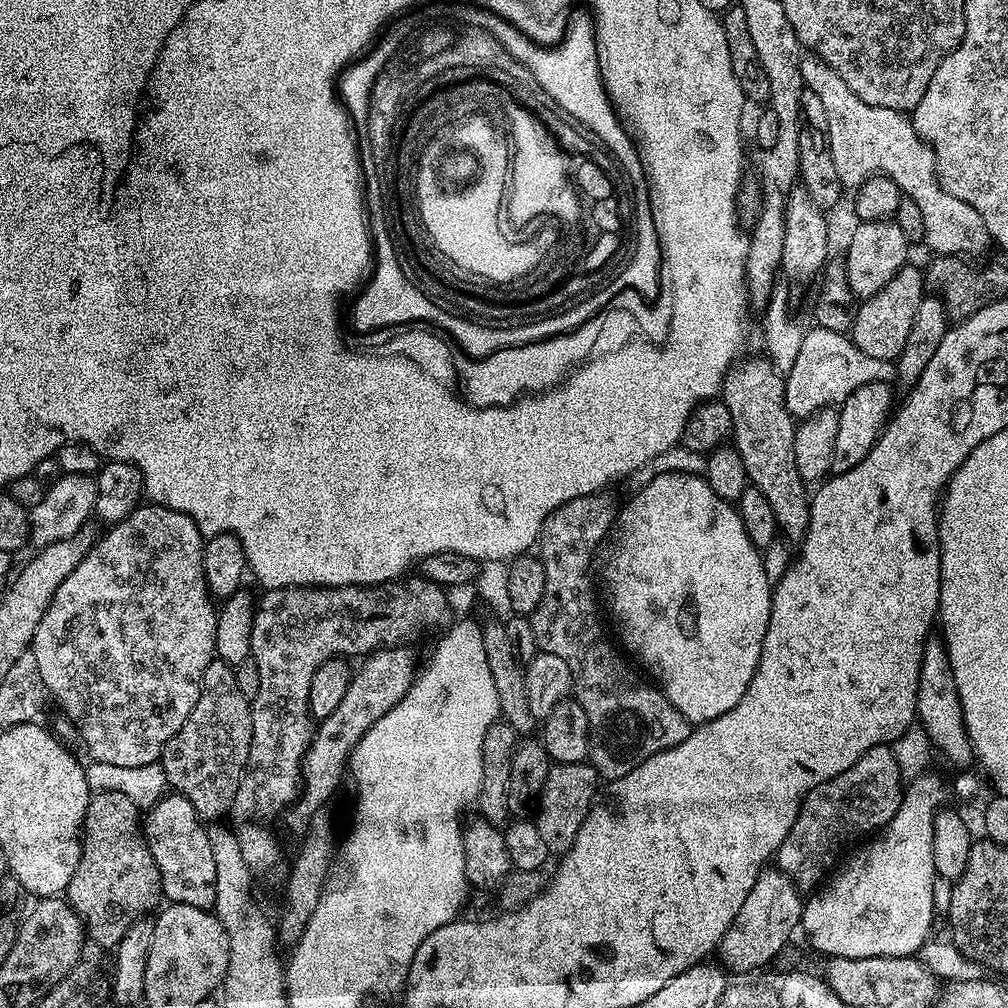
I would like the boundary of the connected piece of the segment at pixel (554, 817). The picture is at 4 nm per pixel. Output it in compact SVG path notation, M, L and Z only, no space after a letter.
M553 763L549 767L546 774L546 782L542 786L538 797L538 805L536 816L534 812L534 823L538 830L538 835L542 837L542 842L546 842L546 850L553 857L559 858L570 850L570 846L574 846L574 842L578 838L578 830L582 826L582 822L586 818L588 809L593 807L596 796L596 780L598 781L598 773L591 763L583 764L558 764Z

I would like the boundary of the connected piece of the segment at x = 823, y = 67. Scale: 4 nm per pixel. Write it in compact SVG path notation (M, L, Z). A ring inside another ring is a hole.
M805 55L800 65L804 87L818 94L826 110L822 124L828 133L830 154L841 185L858 186L873 174L888 176L901 193L918 202L918 210L922 210L922 218L926 222L923 243L929 244L933 253L964 258L969 255L967 252L980 252L990 244L978 210L974 210L974 206L966 206L966 202L941 188L932 148L916 133L916 127L905 113L862 102L862 98L858 98L858 94L854 94L854 90L850 90L850 86L838 78L836 71L818 56Z

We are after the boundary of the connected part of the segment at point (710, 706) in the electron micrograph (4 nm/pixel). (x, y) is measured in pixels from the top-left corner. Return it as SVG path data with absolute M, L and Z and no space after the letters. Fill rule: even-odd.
M671 472L654 478L644 488L635 489L632 501L619 509L614 525L616 549L604 568L604 580L608 583L608 600L612 603L612 616L620 627L619 643L629 648L634 655L652 671L651 679L655 681L665 698L679 710L688 723L699 726L726 714L726 710L734 710L746 694L746 686L750 686L750 678L754 678L754 670L758 666L758 658L762 654L762 642L766 638L766 630L770 626L770 610L772 609L773 581L768 581L768 572L764 569L761 549L750 542L750 534L746 534L746 526L742 526L740 509L731 500L718 498L714 490L710 490L707 479L703 475L691 476L685 472Z

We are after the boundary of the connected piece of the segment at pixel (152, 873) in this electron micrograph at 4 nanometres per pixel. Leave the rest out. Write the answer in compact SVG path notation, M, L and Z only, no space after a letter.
M97 792L89 799L78 866L66 899L80 913L87 939L108 950L115 949L128 927L162 900L160 871L144 837L141 809L126 794Z

